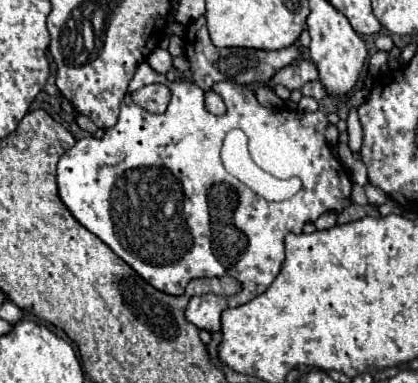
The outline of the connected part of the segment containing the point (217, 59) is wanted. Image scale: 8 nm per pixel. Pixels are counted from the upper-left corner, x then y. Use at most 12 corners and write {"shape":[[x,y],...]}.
{"shape":[[205,17],[187,27],[193,83],[269,83],[299,57],[281,51],[219,49]]}

